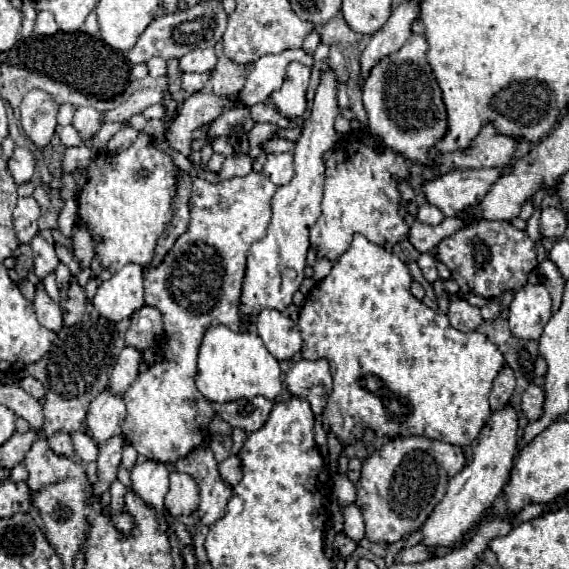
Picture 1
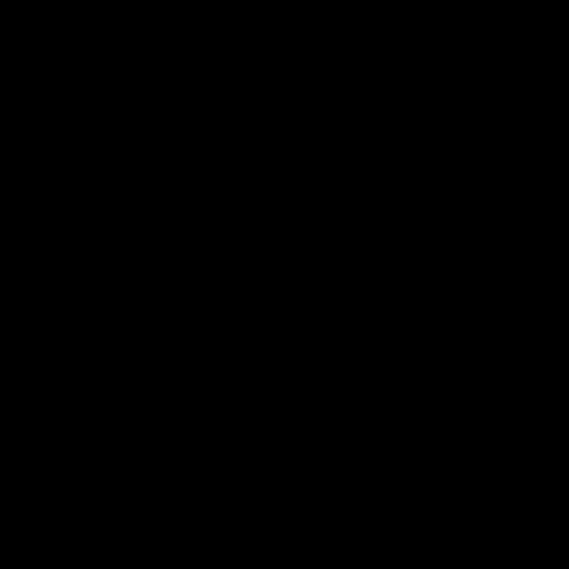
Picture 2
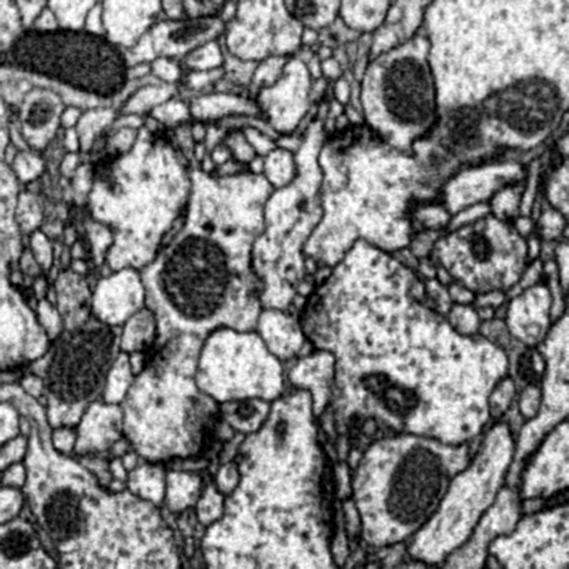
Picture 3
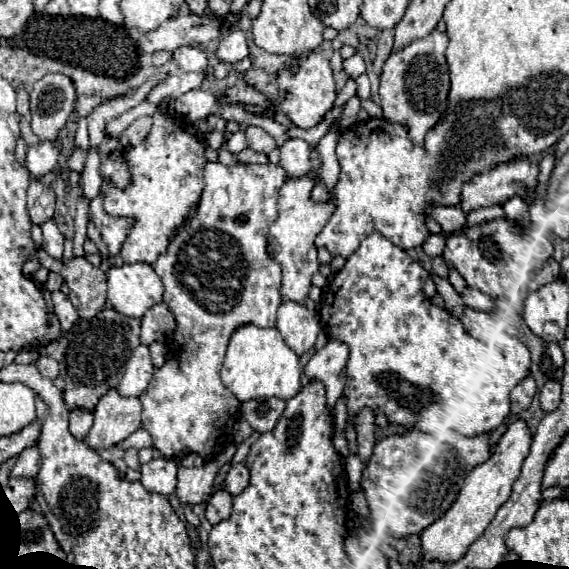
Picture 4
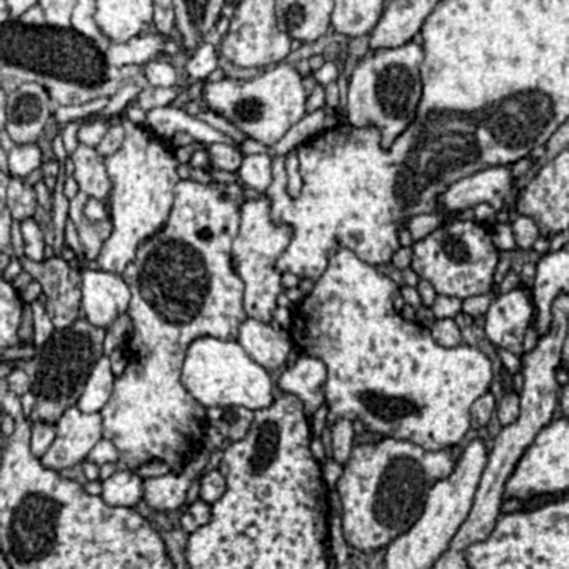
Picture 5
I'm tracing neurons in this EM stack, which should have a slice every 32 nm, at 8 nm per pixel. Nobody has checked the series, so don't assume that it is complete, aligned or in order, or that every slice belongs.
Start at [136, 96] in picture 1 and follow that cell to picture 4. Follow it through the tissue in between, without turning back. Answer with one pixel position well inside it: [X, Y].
[178, 84]

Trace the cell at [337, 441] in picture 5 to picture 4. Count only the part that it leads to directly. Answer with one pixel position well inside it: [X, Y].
[365, 422]

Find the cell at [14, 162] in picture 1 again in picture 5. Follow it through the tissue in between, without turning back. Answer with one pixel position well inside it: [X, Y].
[25, 158]

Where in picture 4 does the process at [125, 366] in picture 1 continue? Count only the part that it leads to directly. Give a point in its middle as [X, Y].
[136, 381]

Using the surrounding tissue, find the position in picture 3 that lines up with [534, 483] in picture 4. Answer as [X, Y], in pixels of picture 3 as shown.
[516, 491]

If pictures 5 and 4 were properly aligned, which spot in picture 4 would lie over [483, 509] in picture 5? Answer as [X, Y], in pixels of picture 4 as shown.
[524, 494]

